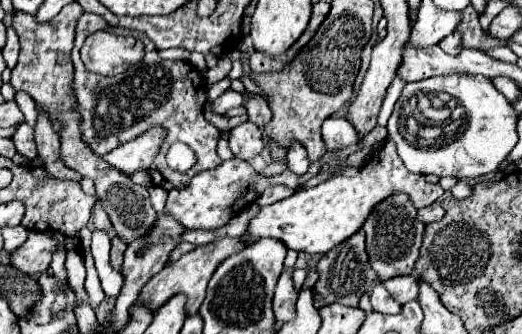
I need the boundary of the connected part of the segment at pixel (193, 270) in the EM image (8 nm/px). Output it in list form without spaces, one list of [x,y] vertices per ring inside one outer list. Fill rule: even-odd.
[[[224,236],[224,238],[218,238],[218,240],[210,242],[206,248],[204,246],[196,246],[192,252],[186,252],[180,260],[176,260],[174,264],[168,264],[156,276],[152,276],[148,280],[148,284],[142,288],[140,300],[146,302],[150,310],[156,310],[170,296],[174,296],[178,292],[184,292],[188,296],[186,312],[188,314],[194,314],[194,312],[198,312],[202,300],[206,298],[206,286],[210,282],[210,276],[214,274],[214,268],[218,268],[218,264],[222,264],[222,260],[226,260],[228,256],[232,256],[232,254],[236,254],[240,250],[244,250],[242,238],[230,238],[230,236]]]

